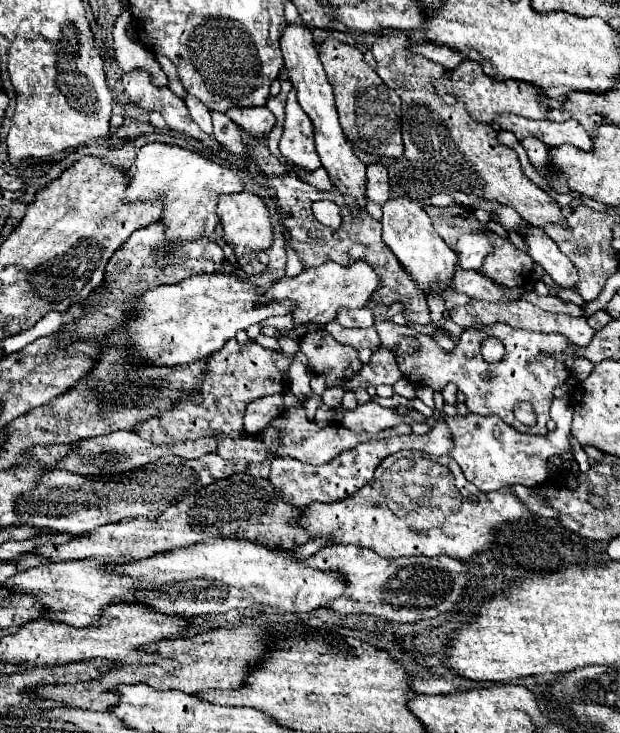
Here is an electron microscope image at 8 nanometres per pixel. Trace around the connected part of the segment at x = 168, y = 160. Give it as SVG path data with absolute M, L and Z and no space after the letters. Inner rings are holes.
M146 143L138 149L136 171L126 189L128 201L144 201L164 197L162 223L168 239L200 239L210 237L218 223L218 199L224 193L244 191L244 181L236 167L220 165L204 157L202 153L168 145L168 143Z

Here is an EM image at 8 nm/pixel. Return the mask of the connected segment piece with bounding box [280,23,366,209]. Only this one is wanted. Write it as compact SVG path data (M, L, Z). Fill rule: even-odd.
M288 23L284 27L282 35L280 35L280 49L284 53L284 61L286 61L286 69L290 73L290 81L298 91L298 103L314 123L316 151L318 151L318 157L322 161L322 167L328 171L332 183L338 187L338 191L342 191L342 195L356 199L356 201L346 201L346 205L350 205L352 209L354 207L364 207L366 205L366 195L364 195L366 165L354 155L352 145L344 137L342 127L338 123L332 87L326 79L326 71L324 71L322 61L318 57L318 49L316 49L316 43L314 43L312 29L308 25Z

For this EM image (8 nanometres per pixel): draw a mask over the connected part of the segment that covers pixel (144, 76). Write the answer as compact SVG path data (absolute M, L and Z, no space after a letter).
M132 69L130 73L124 73L122 85L130 101L140 105L148 111L158 111L170 129L176 129L188 137L194 137L202 141L210 149L218 149L218 141L206 133L190 119L190 113L186 111L184 101L174 95L168 87L158 87L152 83L152 75L146 69Z

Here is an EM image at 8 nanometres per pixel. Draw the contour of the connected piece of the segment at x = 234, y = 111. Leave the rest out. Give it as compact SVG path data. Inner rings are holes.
M232 107L228 111L228 117L240 125L248 135L252 137L262 137L262 135L268 135L270 129L274 127L276 119L272 115L272 111L268 107L246 107L246 109L240 109L240 107Z

